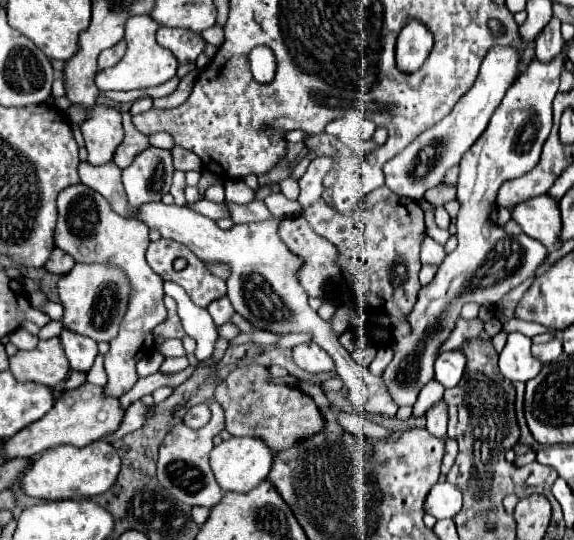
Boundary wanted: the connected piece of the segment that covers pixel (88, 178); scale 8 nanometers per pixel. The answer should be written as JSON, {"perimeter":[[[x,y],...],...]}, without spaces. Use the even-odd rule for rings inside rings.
{"perimeter":[[[82,162],[78,172],[82,184],[102,194],[120,216],[126,216],[128,200],[122,186],[122,170],[114,162],[108,162],[104,166],[92,166],[88,162]]]}

